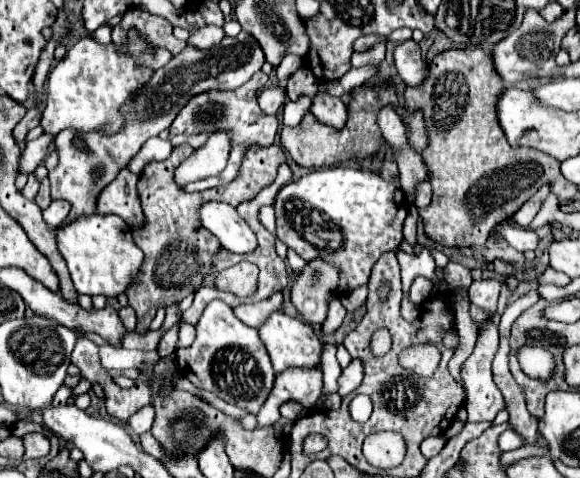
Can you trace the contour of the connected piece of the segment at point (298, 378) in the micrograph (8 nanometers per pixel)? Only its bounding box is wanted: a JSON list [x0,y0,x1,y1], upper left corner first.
[257,368,321,426]

